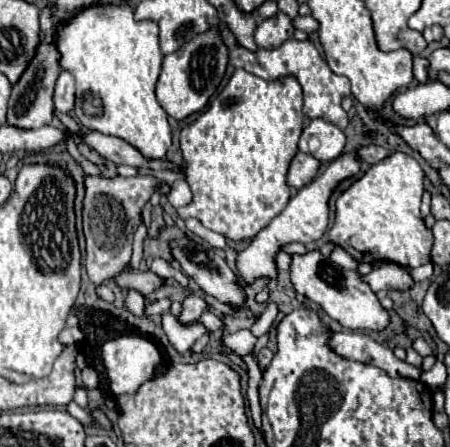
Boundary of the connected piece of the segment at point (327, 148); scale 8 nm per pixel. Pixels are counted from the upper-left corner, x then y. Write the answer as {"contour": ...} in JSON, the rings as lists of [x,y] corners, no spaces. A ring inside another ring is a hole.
{"contour":[[[312,119],[300,135],[298,149],[310,153],[318,161],[332,161],[342,153],[344,143],[346,135],[336,125],[324,119]]]}

